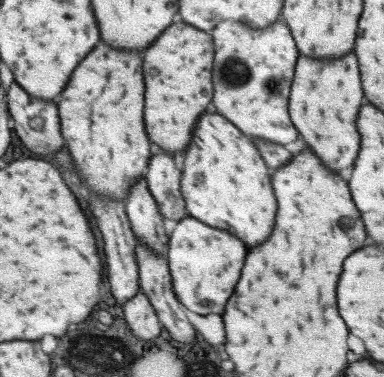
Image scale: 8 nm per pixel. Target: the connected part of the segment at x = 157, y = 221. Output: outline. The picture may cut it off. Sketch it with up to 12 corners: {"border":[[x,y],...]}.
{"border":[[143,176],[123,203],[136,241],[164,257],[168,235]]}

